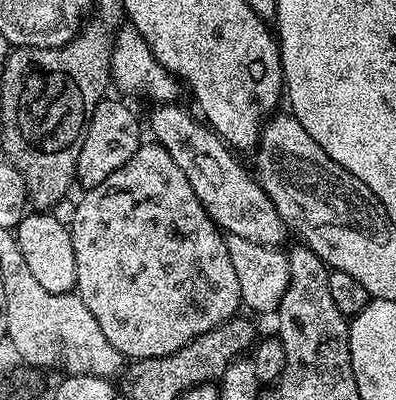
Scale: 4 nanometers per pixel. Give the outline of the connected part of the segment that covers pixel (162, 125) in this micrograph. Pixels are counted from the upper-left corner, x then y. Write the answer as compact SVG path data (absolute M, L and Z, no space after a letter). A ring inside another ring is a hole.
M162 102L148 120L148 132L184 170L184 178L188 178L192 190L196 190L196 198L200 198L200 206L214 219L223 233L236 238L248 238L248 242L281 245L288 233L288 225L276 210L272 198L258 184L253 175L246 173L246 168L237 160L229 144L207 126L193 111L181 108L178 102Z

